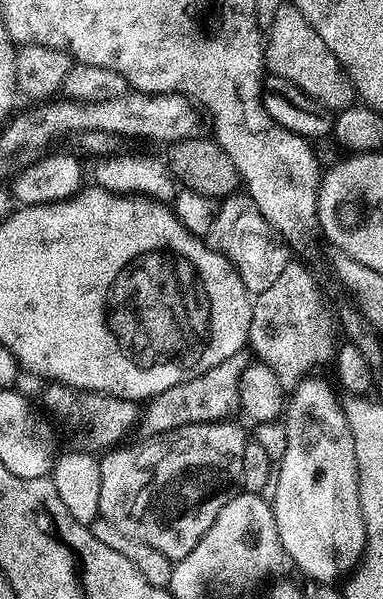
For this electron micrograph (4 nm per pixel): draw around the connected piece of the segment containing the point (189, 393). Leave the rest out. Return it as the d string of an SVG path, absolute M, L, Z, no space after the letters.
M242 351L231 355L231 359L223 359L223 363L218 363L216 367L211 367L211 371L203 371L195 379L187 383L179 383L167 391L157 394L148 402L149 407L144 408L141 429L145 437L158 437L160 433L166 433L172 429L178 429L195 421L224 421L234 416L239 409L239 379L243 371L251 364L251 357L248 352Z

